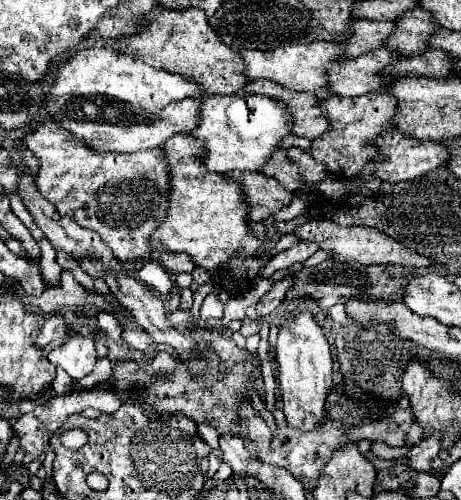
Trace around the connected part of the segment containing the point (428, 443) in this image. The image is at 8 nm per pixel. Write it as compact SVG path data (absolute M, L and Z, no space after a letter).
M424 437L418 445L408 449L406 453L408 467L416 471L430 471L432 461L436 459L438 453L440 453L440 443L436 441L436 437Z

